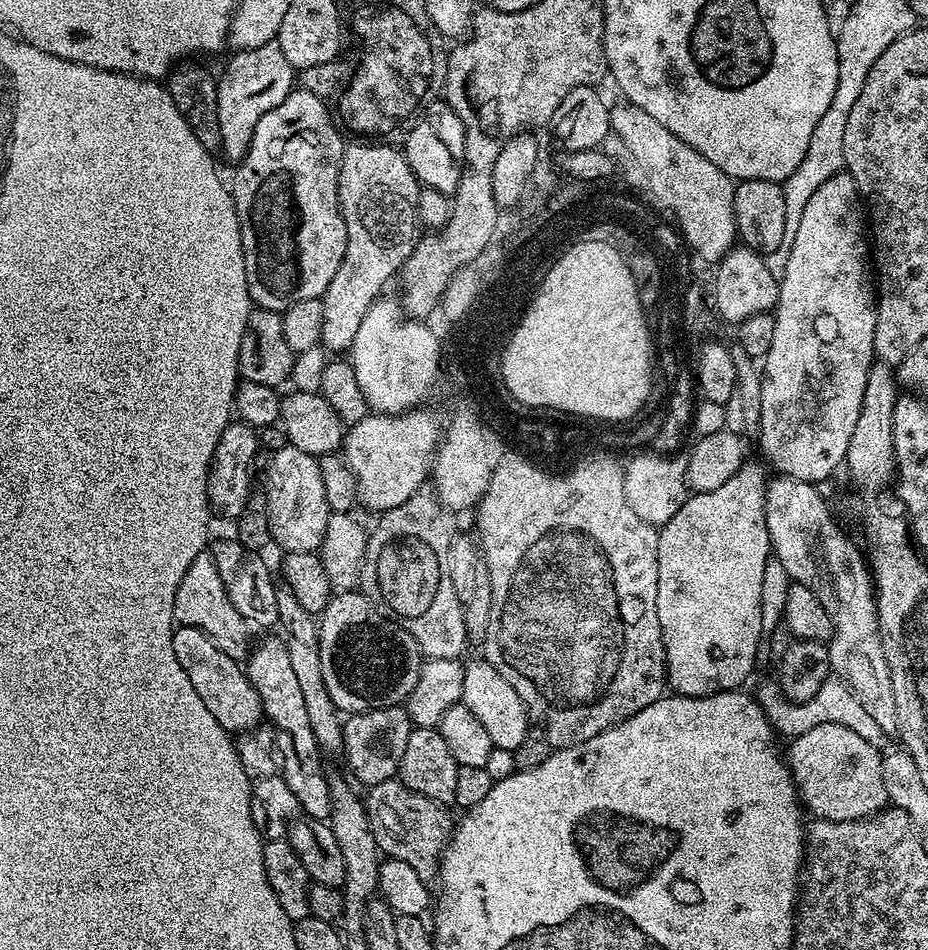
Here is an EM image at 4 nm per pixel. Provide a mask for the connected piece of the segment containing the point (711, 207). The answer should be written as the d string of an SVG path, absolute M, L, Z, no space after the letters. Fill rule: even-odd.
M627 102L613 103L611 131L624 143L624 148L636 159L654 200L653 207L663 215L672 213L675 225L685 245L699 256L717 263L721 257L735 247L739 230L734 218L735 181L719 170L694 146L682 142L678 134L670 134L646 110Z

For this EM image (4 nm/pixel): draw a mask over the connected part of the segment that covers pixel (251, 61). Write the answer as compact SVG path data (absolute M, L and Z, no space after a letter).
M274 42L245 48L235 53L236 57L218 76L218 128L220 130L219 151L233 162L244 159L254 138L254 126L262 114L270 114L278 102L285 100L294 91L294 69L286 62L282 46Z

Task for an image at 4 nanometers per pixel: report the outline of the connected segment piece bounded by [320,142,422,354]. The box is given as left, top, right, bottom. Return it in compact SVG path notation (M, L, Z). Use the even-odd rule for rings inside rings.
M356 142L349 143L344 149L340 177L338 178L338 198L340 209L346 222L346 254L342 266L338 266L338 274L326 286L323 294L324 313L322 314L322 334L320 344L329 353L344 354L349 351L354 342L354 334L358 334L358 326L362 326L362 318L376 303L384 283L395 277L404 267L406 258L416 248L422 235L422 225L418 214L418 194L422 187L408 159L404 157L399 147L388 142Z

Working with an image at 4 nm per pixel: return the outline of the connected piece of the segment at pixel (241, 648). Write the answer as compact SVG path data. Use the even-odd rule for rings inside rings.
M207 556L194 558L186 572L186 578L178 584L178 594L174 594L174 621L177 625L194 626L207 634L218 649L224 651L230 658L243 661L249 655L248 621L238 614L234 602L226 594L226 586L220 585L219 576Z

